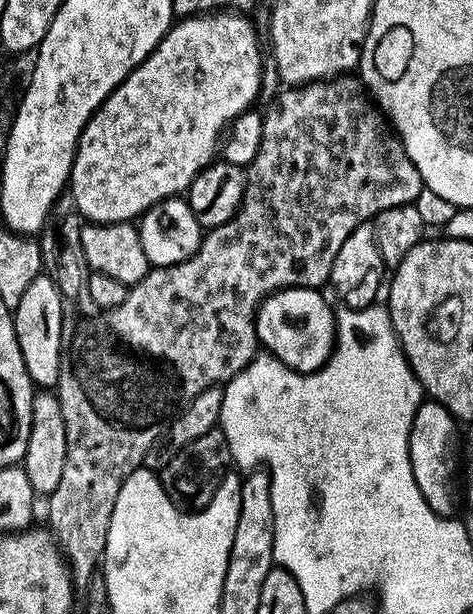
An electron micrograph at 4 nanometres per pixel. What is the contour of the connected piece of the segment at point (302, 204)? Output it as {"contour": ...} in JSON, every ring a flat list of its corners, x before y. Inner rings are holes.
{"contour":[[346,74,333,79,318,79,316,83,291,85,283,90,287,91,281,92,272,101,271,108,263,111,261,149,257,153,257,157,253,157,253,161,245,169,247,188,243,191,243,200,235,216,229,221,225,221,225,225,210,228,204,234,203,240,199,242,199,248,197,253,193,253,193,257,189,257,177,265,148,270,146,277,128,290,125,302,117,309,102,311,93,301,93,297,89,297,89,285,87,284,89,268,79,240,81,216,76,211,75,203,70,197,60,197,55,202,55,210,52,211,47,226,41,232,38,245,43,254,43,271,53,281,63,302,61,373,57,394,61,405,61,417,65,417,65,441,67,442,65,470,61,473,61,481,58,483,57,489,53,489,53,493,46,496,45,499,48,523,46,526,55,536,55,542,59,544,63,558,71,568,71,581,76,588,86,589,90,579,100,570,105,553,105,541,109,537,109,521,113,521,113,505,117,505,117,493,121,493,121,485,125,485,125,481,134,471,143,467,145,453,149,453,151,446,164,438,169,426,168,416,147,415,146,407,155,407,162,399,169,398,174,387,176,387,175,399,179,405,183,405,205,389,230,384,234,375,244,371,260,350,261,344,255,328,255,315,267,296,272,295,274,291,284,291,287,287,322,288,324,286,322,283,326,284,330,280,333,261,337,261,337,253,341,249,341,245,345,245,345,240,349,238,349,233,353,233,353,229,357,229,362,223,374,220,375,216,381,214,385,209,415,203,418,195,424,194,423,178,421,173,417,173,417,165,413,165,409,153,403,147,398,135,395,134,390,122,373,102,367,88,358,78]]}

